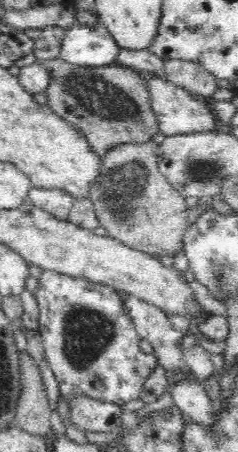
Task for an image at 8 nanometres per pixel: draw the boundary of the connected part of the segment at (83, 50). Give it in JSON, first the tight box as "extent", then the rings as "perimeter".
{"extent":[58,20,120,66],"perimeter":[[[75,20],[65,31],[58,58],[80,66],[107,66],[117,63],[120,49],[101,20],[92,23]]]}

